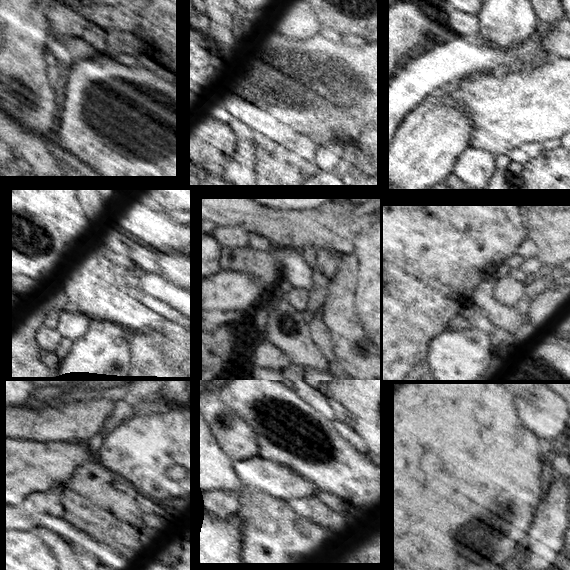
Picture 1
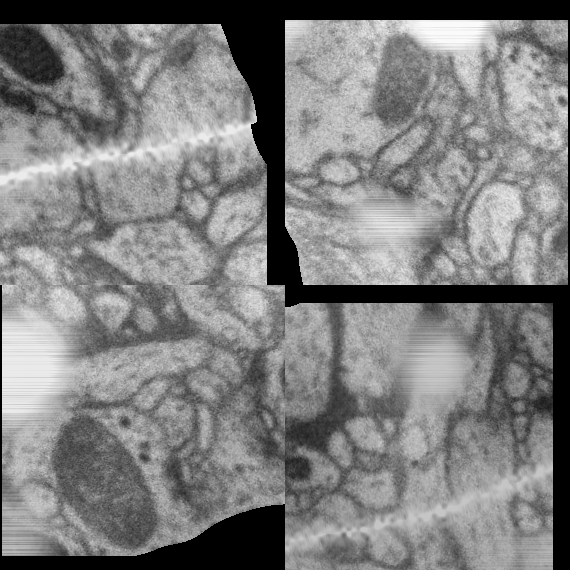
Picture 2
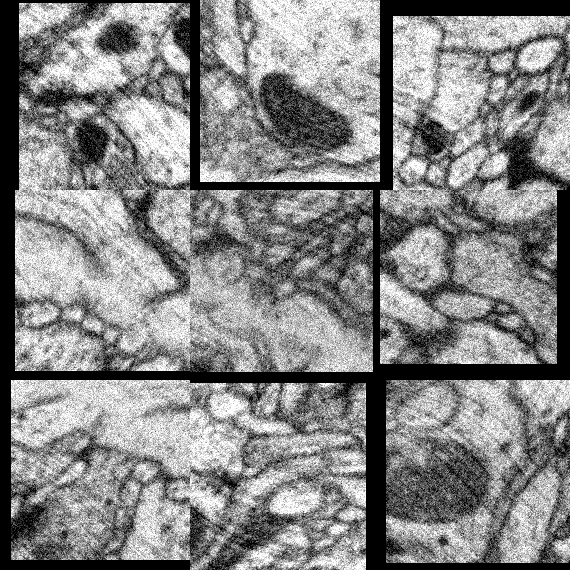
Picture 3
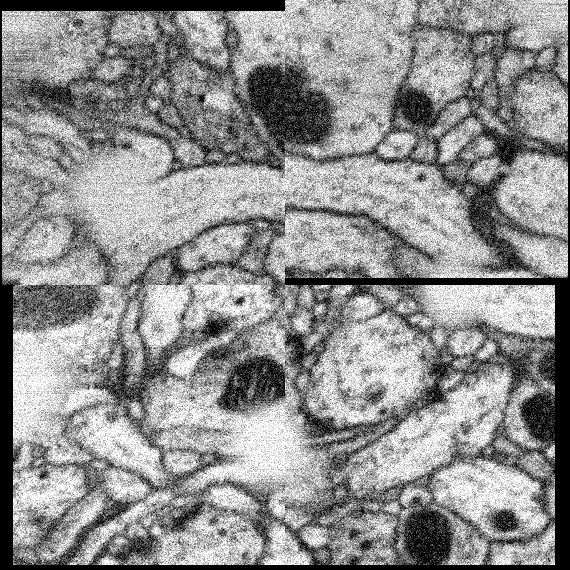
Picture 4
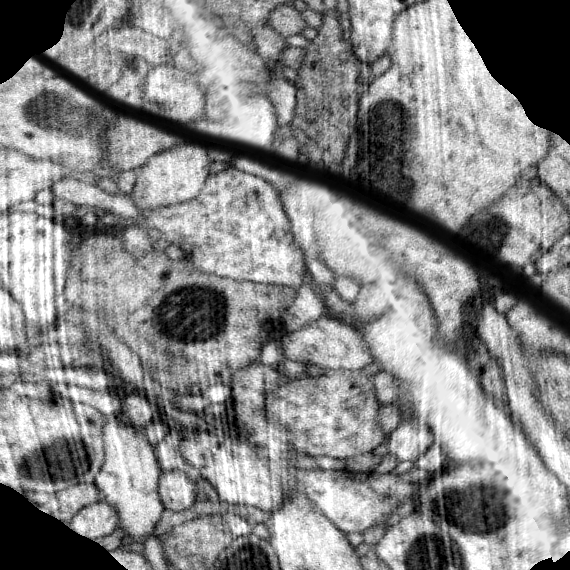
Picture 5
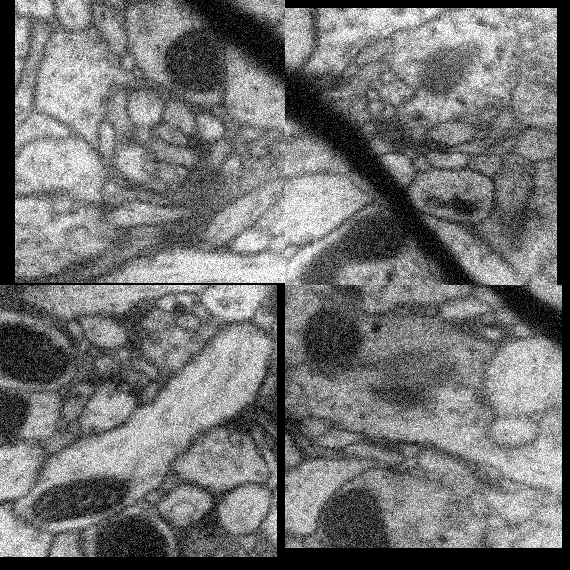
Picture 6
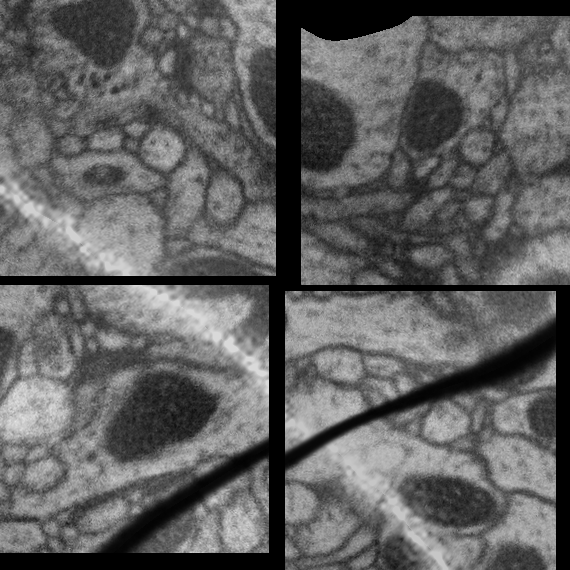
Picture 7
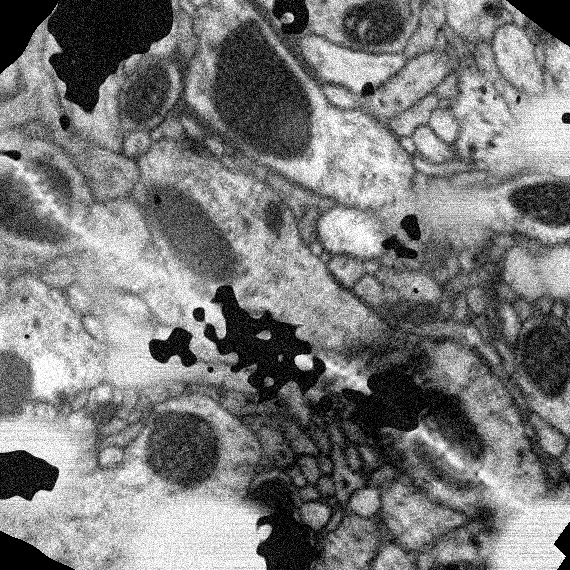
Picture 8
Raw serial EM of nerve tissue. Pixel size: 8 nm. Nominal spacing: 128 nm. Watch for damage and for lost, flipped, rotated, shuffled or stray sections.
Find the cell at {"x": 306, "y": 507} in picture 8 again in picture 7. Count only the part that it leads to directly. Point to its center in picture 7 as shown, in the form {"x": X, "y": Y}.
{"x": 478, "y": 146}

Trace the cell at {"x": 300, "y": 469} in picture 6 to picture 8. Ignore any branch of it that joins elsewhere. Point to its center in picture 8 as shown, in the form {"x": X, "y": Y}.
{"x": 359, "y": 72}

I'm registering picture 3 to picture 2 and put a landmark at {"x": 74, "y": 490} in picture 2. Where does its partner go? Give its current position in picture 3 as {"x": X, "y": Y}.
{"x": 432, "y": 451}

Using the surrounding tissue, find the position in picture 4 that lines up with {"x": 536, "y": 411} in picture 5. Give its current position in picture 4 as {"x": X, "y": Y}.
{"x": 560, "y": 257}

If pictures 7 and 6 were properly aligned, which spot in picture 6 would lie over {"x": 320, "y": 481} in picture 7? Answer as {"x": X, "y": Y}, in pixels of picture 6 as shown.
{"x": 224, "y": 479}

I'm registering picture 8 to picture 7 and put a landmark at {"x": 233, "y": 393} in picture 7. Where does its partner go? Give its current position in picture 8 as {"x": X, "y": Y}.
{"x": 317, "y": 160}

